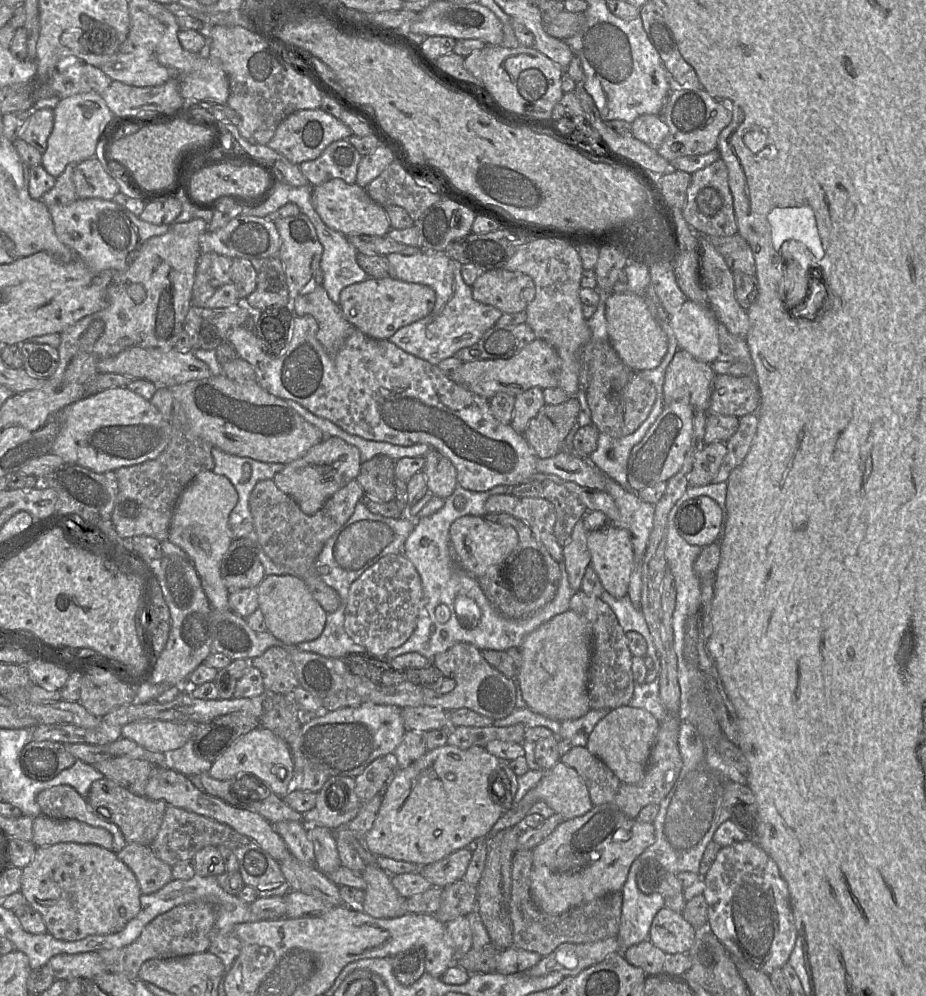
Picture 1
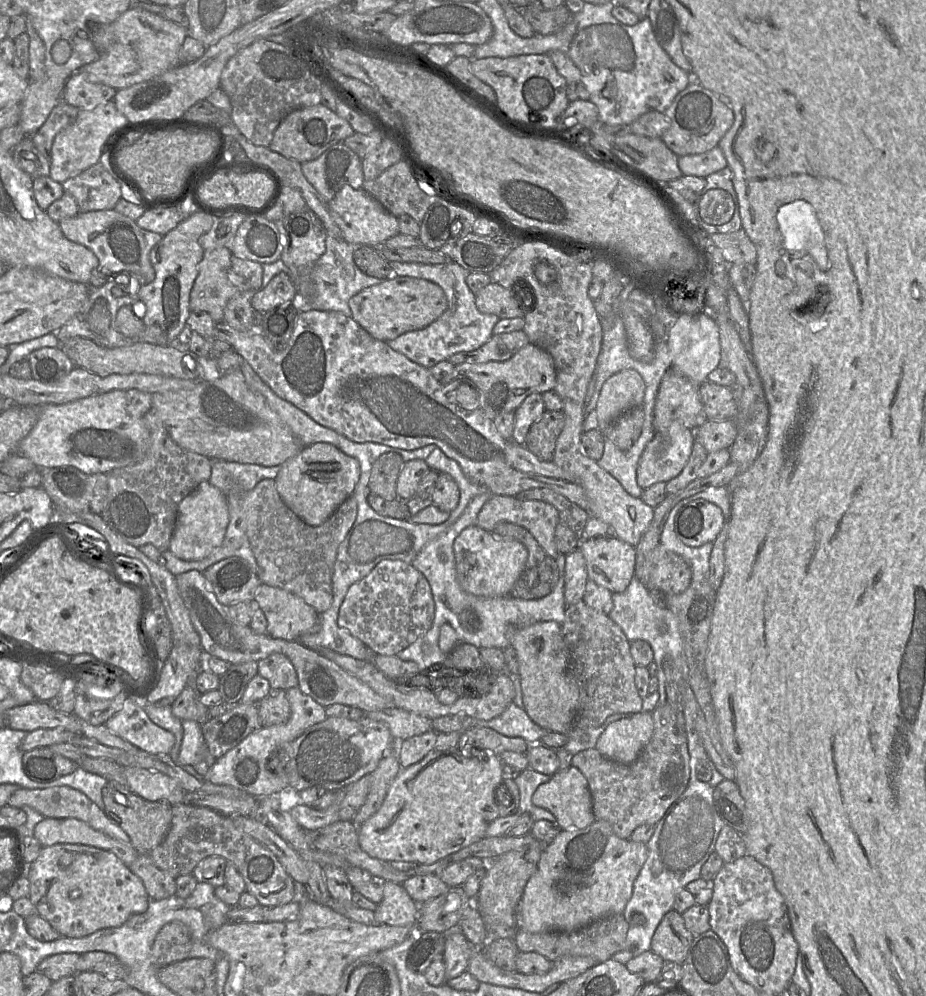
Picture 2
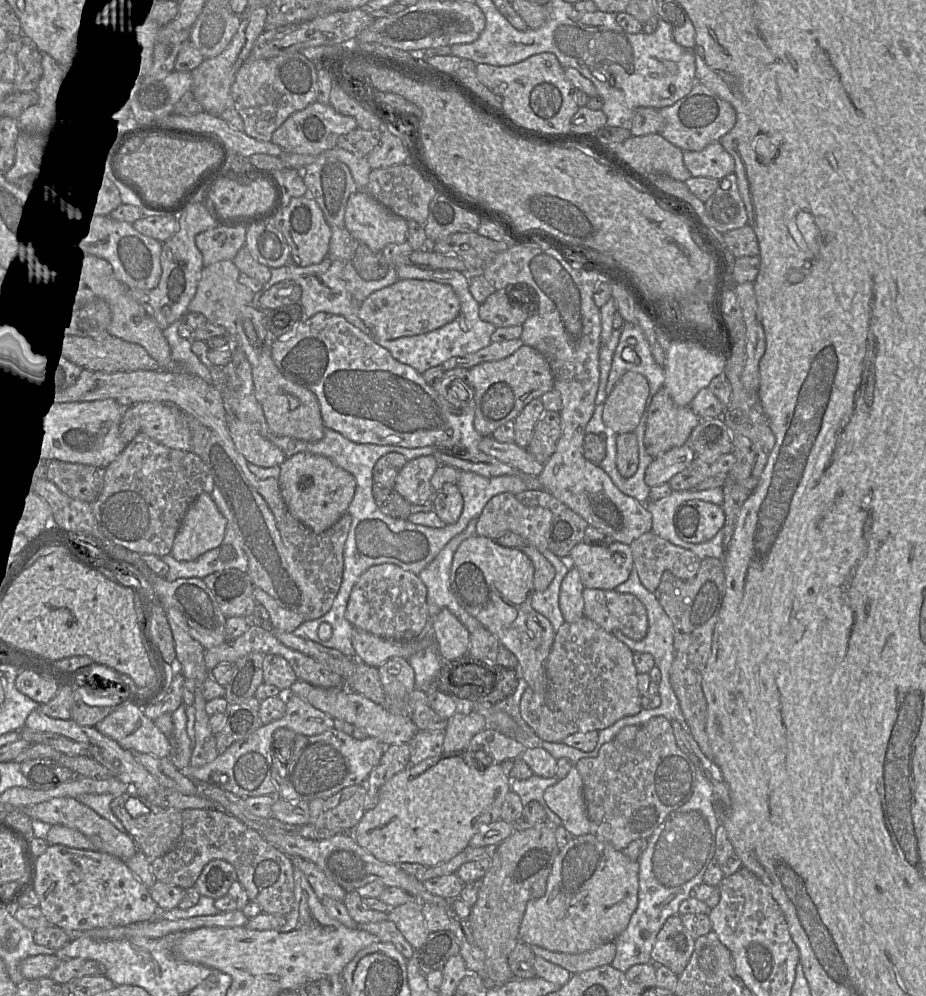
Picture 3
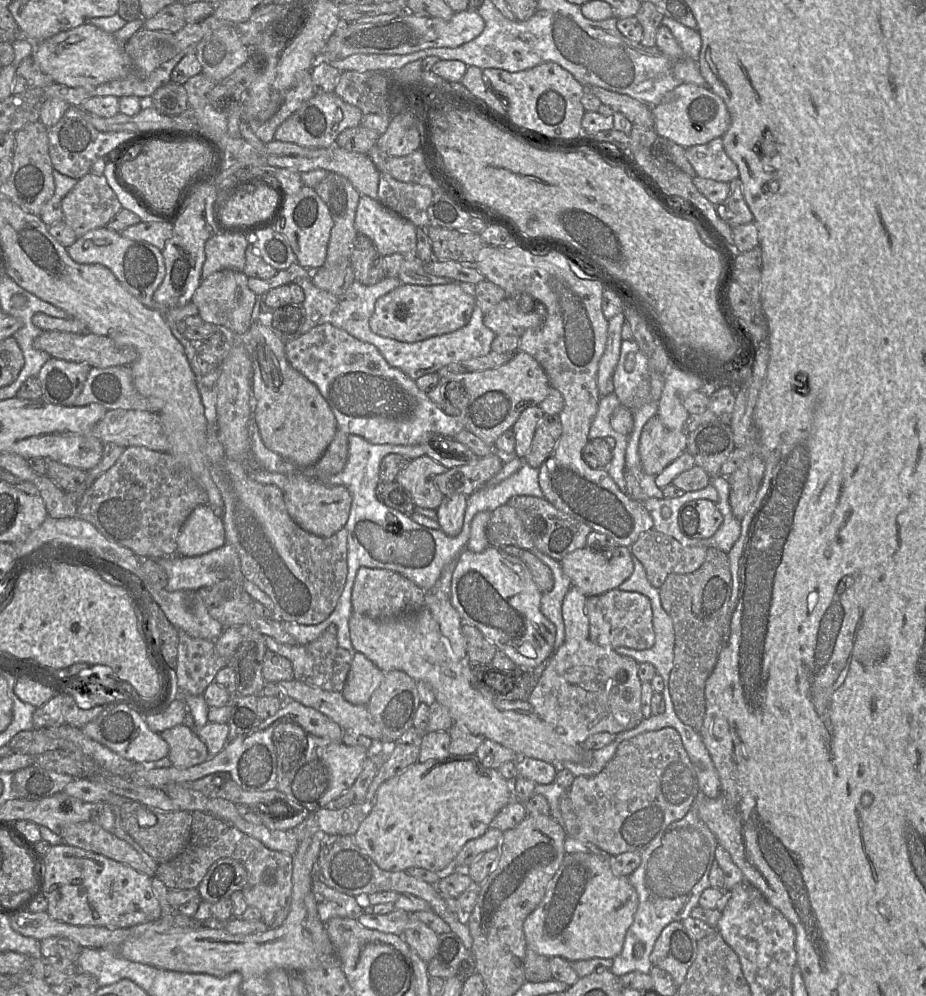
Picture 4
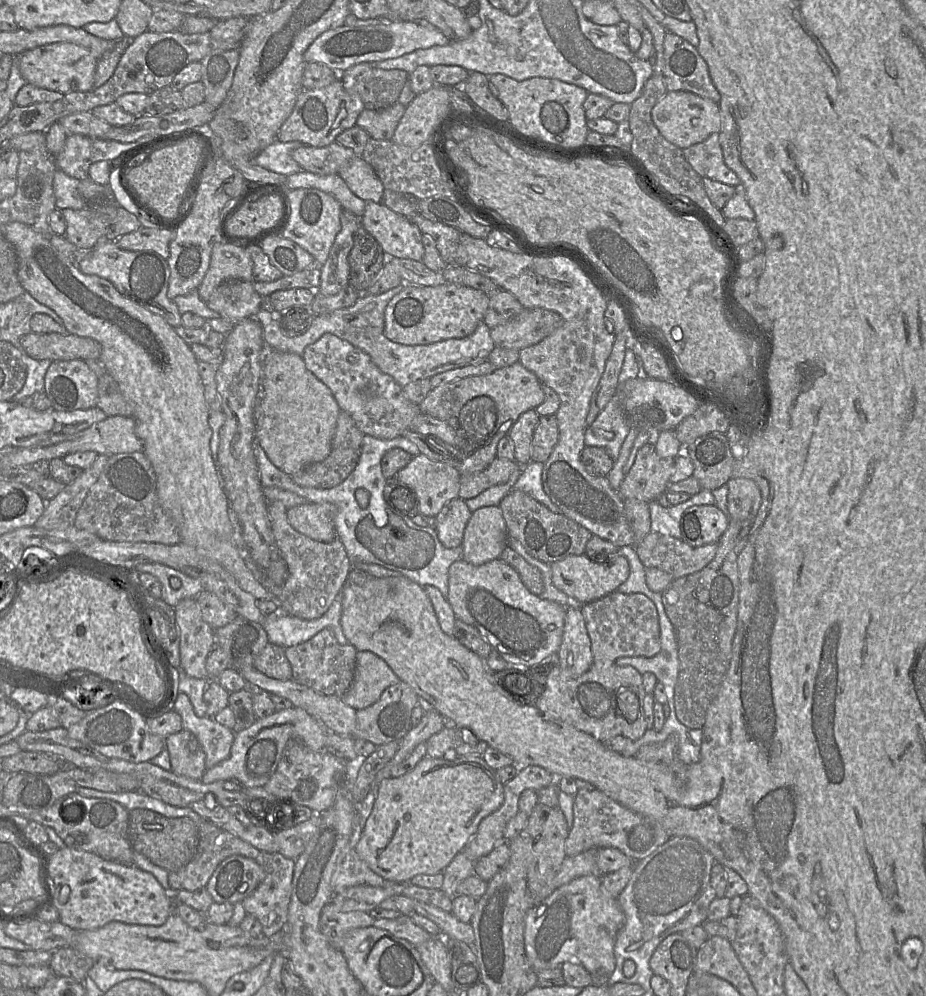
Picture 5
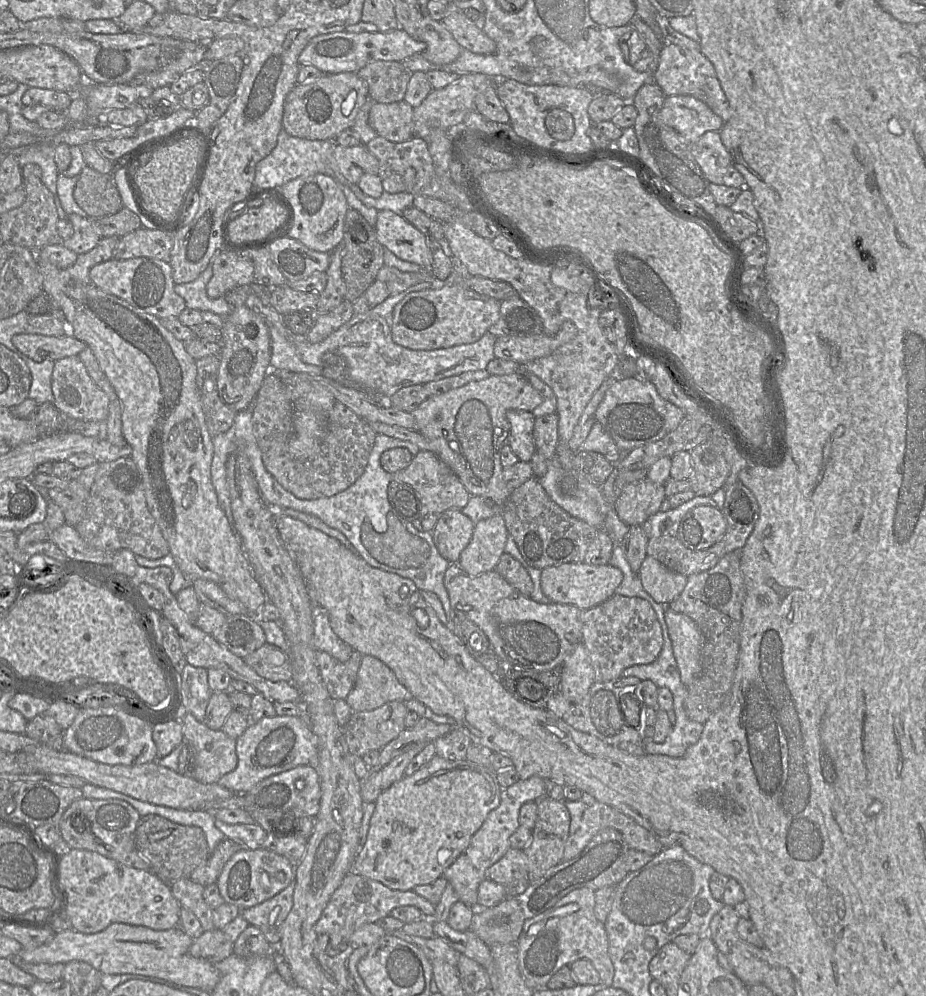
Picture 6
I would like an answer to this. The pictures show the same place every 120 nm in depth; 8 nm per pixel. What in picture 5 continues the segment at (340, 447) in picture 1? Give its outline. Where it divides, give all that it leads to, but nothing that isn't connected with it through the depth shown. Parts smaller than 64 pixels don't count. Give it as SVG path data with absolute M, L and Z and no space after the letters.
M305 502L287 509L287 519L299 533L327 543L338 538L334 526L337 511L337 507L329 502Z

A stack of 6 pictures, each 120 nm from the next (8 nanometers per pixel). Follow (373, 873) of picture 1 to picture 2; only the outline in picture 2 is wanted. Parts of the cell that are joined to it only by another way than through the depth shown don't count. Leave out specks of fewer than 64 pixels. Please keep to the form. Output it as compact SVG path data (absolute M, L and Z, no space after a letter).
M383 882L383 900L374 911L379 924L392 926L416 926L419 914L416 903L401 884Z

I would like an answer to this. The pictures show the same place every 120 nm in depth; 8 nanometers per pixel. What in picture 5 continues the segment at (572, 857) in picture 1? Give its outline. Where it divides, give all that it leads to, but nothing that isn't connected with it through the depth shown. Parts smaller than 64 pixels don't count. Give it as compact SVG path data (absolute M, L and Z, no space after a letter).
M602 875L578 877L557 888L551 895L534 905L525 917L524 945L526 957L537 972L560 967L564 962L577 962L591 975L609 978L615 969L614 946L618 932L624 925L625 916L617 898L611 897L602 886Z

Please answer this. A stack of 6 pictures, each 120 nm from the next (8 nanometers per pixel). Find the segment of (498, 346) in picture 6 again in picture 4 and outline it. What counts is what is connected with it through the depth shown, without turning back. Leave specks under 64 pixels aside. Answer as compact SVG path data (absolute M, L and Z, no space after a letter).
M506 297L495 305L483 317L486 327L496 335L521 336L527 329L540 326L546 318L546 307L540 301L534 301L532 312L522 312L519 298Z

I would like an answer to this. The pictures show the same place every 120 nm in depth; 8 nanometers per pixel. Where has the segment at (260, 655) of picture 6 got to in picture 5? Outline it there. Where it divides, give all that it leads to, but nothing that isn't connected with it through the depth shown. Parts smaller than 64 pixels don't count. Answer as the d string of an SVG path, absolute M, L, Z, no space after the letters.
M268 643L254 658L254 668L269 678L282 681L291 680L292 668L284 650L283 647Z

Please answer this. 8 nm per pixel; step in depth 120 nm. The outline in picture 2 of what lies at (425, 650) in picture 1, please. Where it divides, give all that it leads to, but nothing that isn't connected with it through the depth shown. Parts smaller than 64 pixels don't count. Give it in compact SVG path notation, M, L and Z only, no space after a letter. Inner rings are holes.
M486 491L474 497L457 521L445 533L426 544L411 563L429 582L435 604L435 614L430 630L399 652L397 656L404 661L416 662L420 671L446 662L448 655L439 647L440 629L445 623L454 628L459 644L472 644L478 649L491 647L506 649L511 645L514 634L524 627L543 621L555 621L562 625L565 621L565 554L559 554L556 558L559 570L558 583L550 594L540 599L524 600L512 596L481 597L464 591L458 583L453 549L454 541L465 528L476 525L482 506L491 496L493 496L491 492ZM425 643L432 648L430 654L425 654L422 651L422 645Z

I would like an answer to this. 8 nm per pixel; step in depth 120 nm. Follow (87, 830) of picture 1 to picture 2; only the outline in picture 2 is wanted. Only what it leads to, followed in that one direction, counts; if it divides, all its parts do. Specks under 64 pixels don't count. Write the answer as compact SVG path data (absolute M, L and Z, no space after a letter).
M45 817L35 826L33 834L43 847L54 844L92 846L112 852L128 867L140 854L130 843L126 844L112 838L75 818Z

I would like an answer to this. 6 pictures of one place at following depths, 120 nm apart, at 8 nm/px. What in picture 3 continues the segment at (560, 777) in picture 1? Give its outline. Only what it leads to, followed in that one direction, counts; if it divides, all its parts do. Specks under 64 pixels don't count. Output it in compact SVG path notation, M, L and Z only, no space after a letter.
M574 766L563 779L544 791L543 799L560 818L562 826L574 837L589 833L583 781Z

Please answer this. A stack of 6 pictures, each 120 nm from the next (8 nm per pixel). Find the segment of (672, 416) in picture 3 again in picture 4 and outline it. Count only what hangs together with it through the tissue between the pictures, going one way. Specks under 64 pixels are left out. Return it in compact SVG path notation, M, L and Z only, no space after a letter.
M658 416L650 418L643 427L639 442L643 472L657 476L687 451L687 434L686 430L668 429Z

